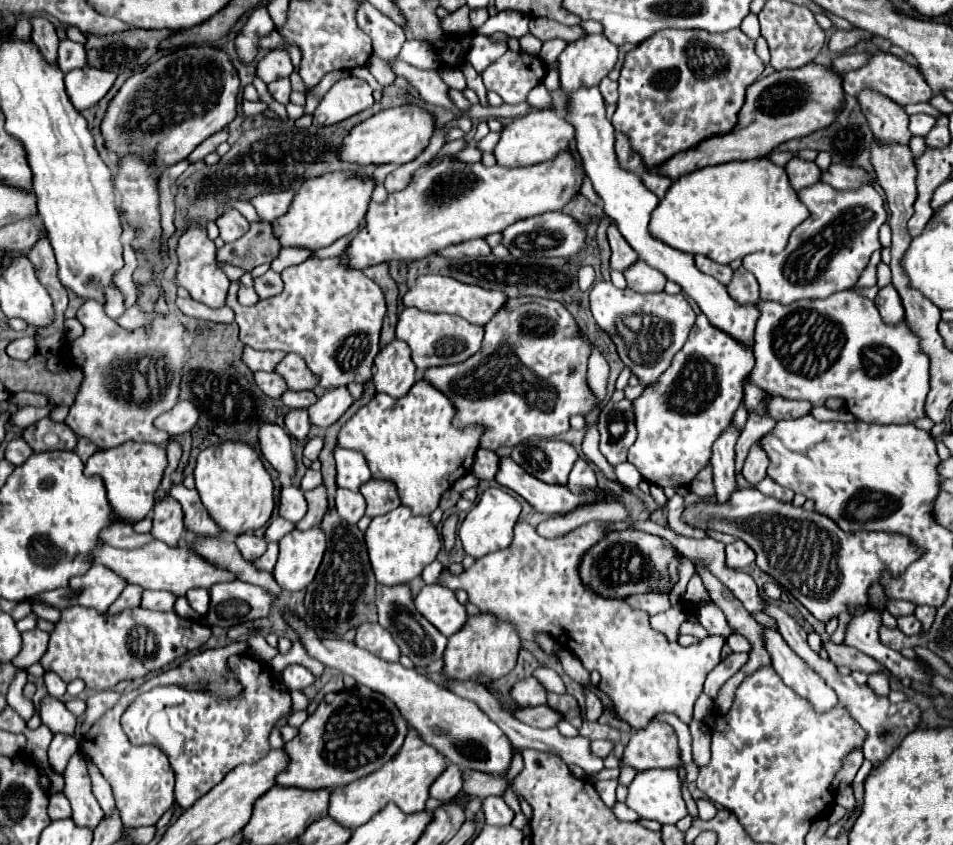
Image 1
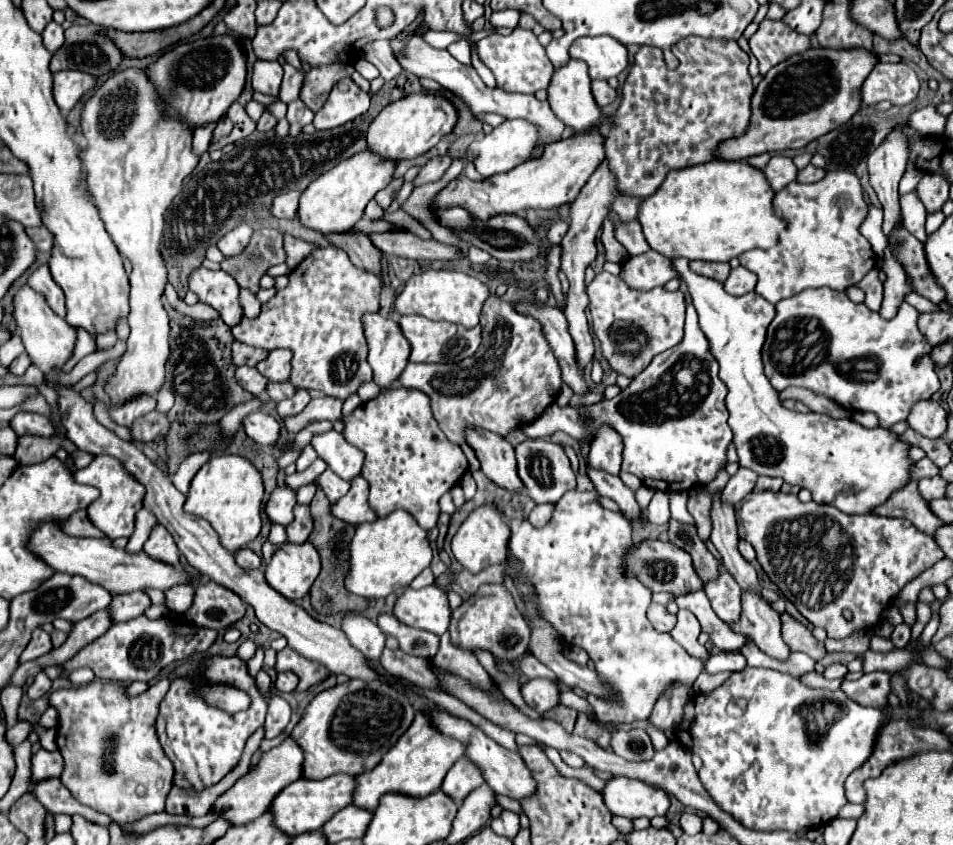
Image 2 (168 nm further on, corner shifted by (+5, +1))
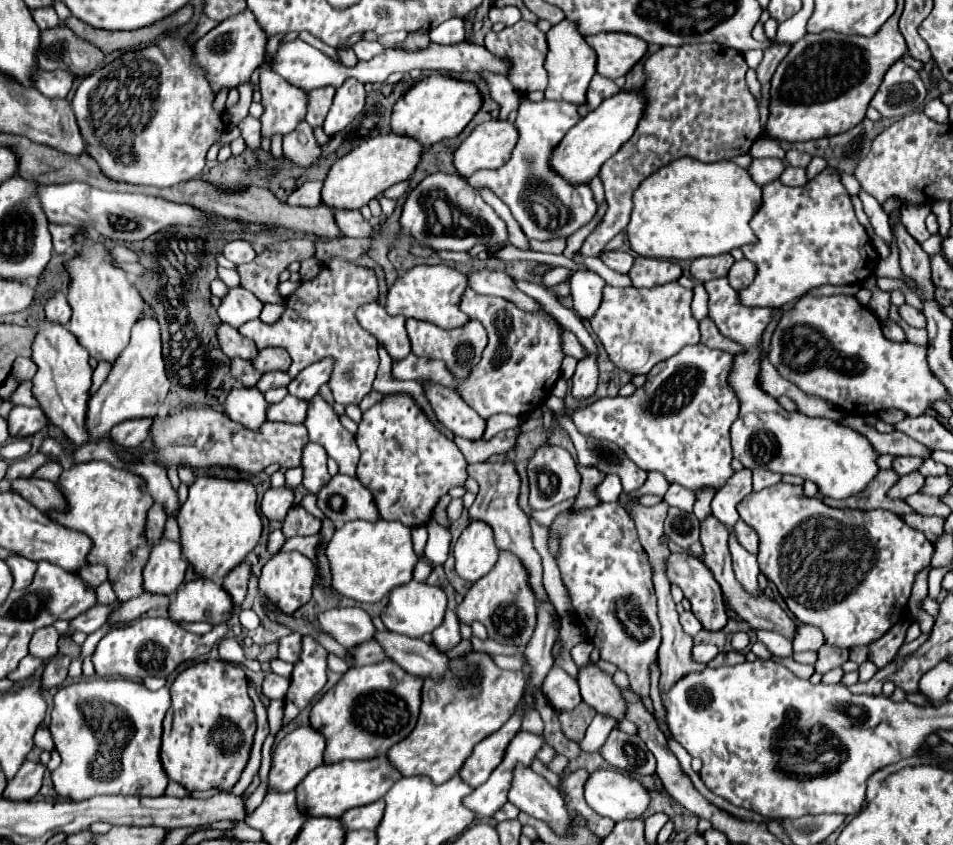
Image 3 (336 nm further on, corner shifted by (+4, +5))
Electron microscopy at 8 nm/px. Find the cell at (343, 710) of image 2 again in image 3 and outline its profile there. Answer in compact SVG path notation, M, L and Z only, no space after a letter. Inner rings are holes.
M394 661L348 669L344 677L312 705L310 723L322 731L326 739L324 763L372 759L384 755L390 745L402 741L402 737L406 737L416 725L422 683L422 677L406 673Z

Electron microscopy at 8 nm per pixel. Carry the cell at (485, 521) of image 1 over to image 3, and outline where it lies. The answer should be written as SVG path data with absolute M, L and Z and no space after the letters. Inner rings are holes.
M472 521L454 545L456 573L474 583L484 577L498 561L498 547L492 537L492 529L482 521Z

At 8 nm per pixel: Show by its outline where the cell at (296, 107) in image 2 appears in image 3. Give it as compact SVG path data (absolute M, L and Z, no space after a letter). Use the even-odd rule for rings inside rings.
M304 121L296 131L286 135L284 139L284 157L290 159L300 169L310 169L322 157L322 149L314 139L310 125Z

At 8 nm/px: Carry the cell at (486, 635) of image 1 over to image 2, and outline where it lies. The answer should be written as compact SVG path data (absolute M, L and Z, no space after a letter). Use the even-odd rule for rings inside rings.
M481 585L475 595L471 595L453 611L449 635L459 649L483 649L497 659L515 661L527 651L531 629L521 617L515 597L507 591L505 585Z

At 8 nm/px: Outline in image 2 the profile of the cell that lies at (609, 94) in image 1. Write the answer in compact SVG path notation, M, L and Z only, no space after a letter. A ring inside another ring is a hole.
M593 81L593 97L599 107L605 107L615 101L617 91L613 87L609 87L607 81Z

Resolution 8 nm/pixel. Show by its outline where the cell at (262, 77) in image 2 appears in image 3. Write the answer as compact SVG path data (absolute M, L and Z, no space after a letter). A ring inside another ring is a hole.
M278 35L278 37L270 37L268 39L268 47L266 47L266 61L264 65L260 67L260 93L262 93L262 105L264 105L264 113L260 117L260 123L262 123L262 135L264 137L274 137L274 135L286 135L286 133L292 133L296 129L298 123L302 123L306 119L306 107L308 107L308 93L304 89L298 89L298 87L292 87L288 81L284 81L280 75L272 73L272 69L268 67L268 61L270 57L274 55L274 51L280 47L280 41L284 39L286 35Z

